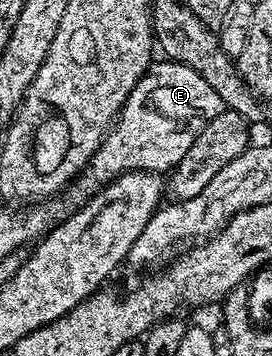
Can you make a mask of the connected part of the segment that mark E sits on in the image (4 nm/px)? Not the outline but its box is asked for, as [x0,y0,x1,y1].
[69,62,225,205]

